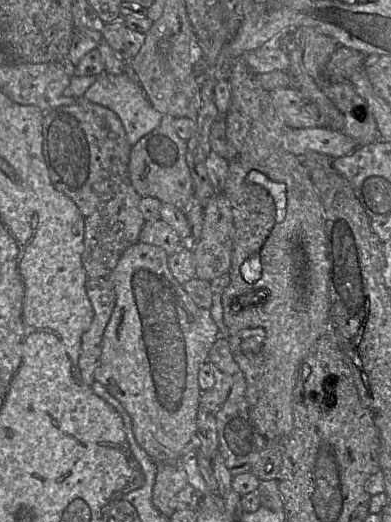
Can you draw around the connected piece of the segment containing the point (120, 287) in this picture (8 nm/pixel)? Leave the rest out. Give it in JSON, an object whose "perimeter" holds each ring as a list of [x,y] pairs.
{"perimeter":[[[137,241],[128,247],[121,255],[117,265],[107,276],[114,286],[116,304],[105,328],[102,339],[102,352],[99,364],[94,371],[94,378],[118,400],[131,418],[133,435],[138,445],[155,463],[182,464],[183,456],[190,452],[197,452],[196,433],[200,418],[200,396],[202,390],[198,383],[198,374],[201,366],[207,362],[208,353],[213,343],[220,337],[220,331],[211,317],[210,311],[198,307],[182,285],[174,278],[168,267],[169,254],[161,247]]]}

